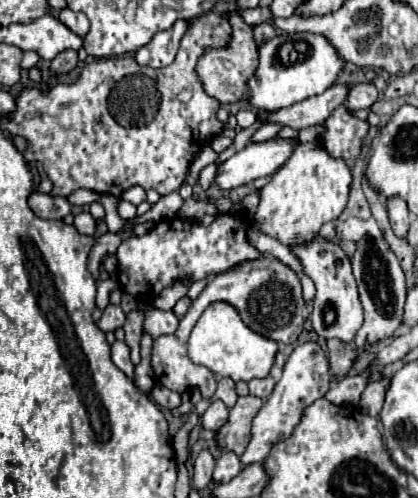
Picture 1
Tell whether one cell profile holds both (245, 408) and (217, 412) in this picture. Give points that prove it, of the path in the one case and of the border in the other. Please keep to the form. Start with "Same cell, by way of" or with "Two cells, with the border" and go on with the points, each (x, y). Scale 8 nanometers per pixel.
Two cells, with the border (214, 435), (216, 431), (219, 431), (219, 428), (222, 428), (227, 423), (230, 409)

